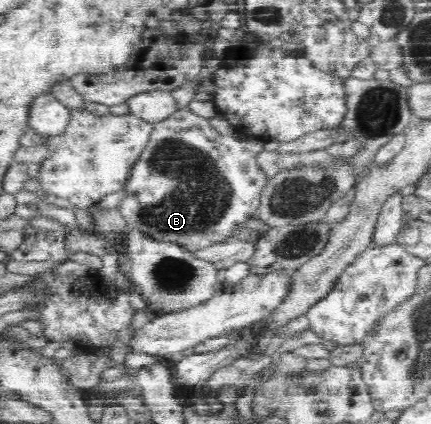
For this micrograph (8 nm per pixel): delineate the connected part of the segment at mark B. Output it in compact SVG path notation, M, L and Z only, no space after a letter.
M189 106L178 109L170 118L164 119L154 123L153 133L151 133L150 141L145 146L139 159L134 163L130 171L130 177L126 181L126 197L119 203L119 208L123 217L127 221L127 227L136 227L143 233L150 235L157 241L172 243L183 249L205 250L213 246L218 246L220 243L225 243L235 240L235 233L237 231L245 231L247 228L247 221L249 219L257 219L259 207L262 206L262 193L267 186L270 185L271 177L263 171L261 163L258 162L259 154L265 149L263 143L248 138L248 140L241 140L234 137L234 135L221 134L215 130L210 118L204 118L191 111Z

